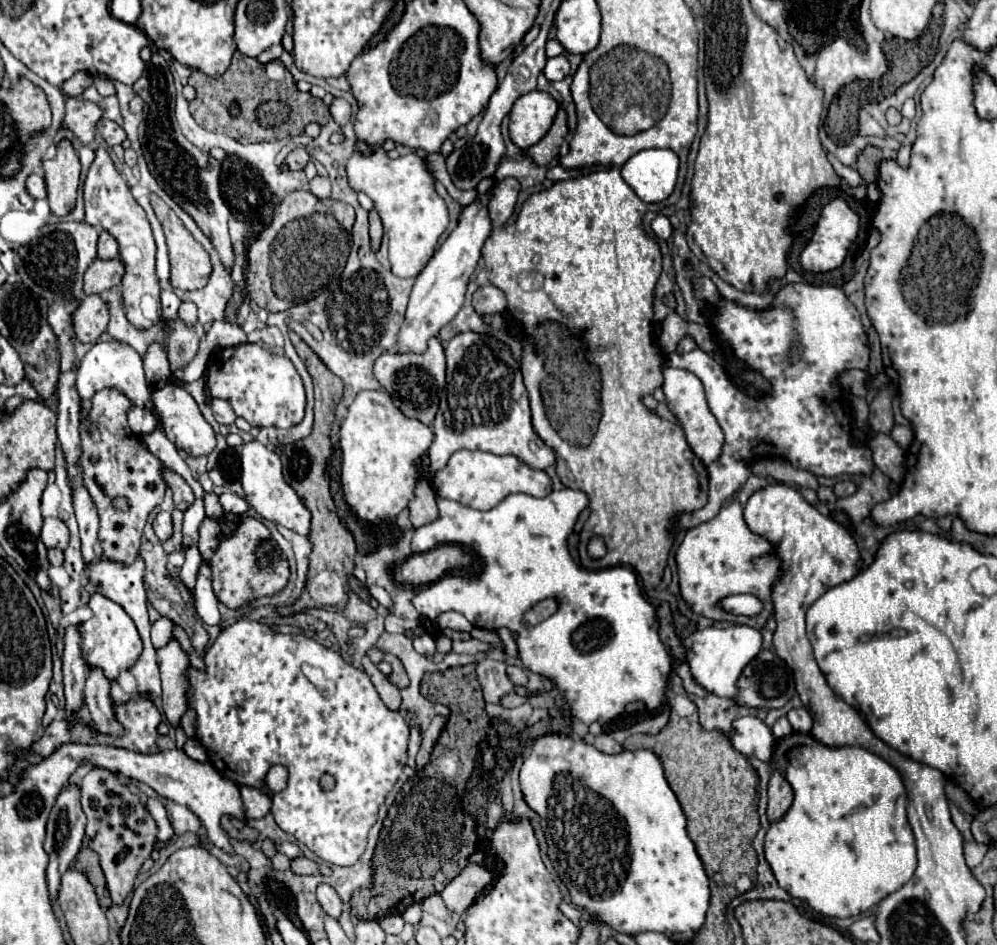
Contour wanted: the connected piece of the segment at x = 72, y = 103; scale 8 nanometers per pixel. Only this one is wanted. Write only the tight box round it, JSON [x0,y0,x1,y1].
[63,97,103,143]

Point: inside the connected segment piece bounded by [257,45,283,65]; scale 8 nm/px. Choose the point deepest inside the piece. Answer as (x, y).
(272, 53)

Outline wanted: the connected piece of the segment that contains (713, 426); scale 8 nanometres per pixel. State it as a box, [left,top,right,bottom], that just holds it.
[663,367,723,463]

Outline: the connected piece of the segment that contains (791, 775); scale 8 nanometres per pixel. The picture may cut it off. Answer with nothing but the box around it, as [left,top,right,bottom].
[765,733,917,917]

